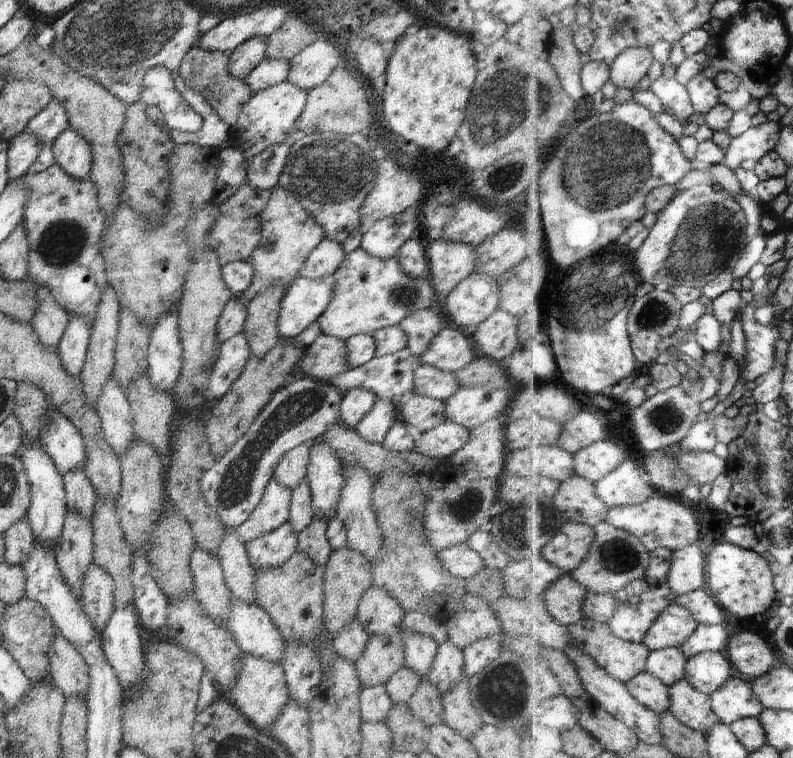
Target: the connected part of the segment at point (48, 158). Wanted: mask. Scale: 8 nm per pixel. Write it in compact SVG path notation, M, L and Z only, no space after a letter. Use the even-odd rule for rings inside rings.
M52 99L46 108L28 121L26 131L35 134L37 141L41 142L40 154L28 171L39 173L55 164L53 142L68 128L70 126L67 114L58 99Z

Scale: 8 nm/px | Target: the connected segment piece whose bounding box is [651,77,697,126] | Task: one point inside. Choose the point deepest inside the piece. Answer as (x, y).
(676, 97)

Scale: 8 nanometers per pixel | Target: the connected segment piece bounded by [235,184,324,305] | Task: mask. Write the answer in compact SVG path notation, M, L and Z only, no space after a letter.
M279 184L271 191L271 197L265 204L261 212L261 239L252 254L246 260L254 269L254 276L250 286L239 295L236 295L238 301L243 305L248 304L258 293L266 290L268 287L276 285L288 285L298 277L298 271L302 268L310 252L314 250L324 239L322 227L302 208L299 200L291 192L286 192Z

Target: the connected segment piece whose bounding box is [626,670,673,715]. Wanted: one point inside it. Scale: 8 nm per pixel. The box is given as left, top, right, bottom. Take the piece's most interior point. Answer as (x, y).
(654, 693)

